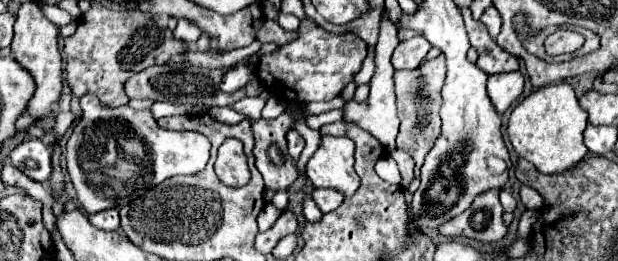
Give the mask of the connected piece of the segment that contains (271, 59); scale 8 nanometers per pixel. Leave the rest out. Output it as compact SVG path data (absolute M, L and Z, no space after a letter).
M310 17L302 19L296 41L278 47L274 53L266 53L258 67L256 75L268 89L284 103L310 103L310 101L328 101L342 93L342 89L356 77L366 57L366 45L360 37L338 37L316 25Z

